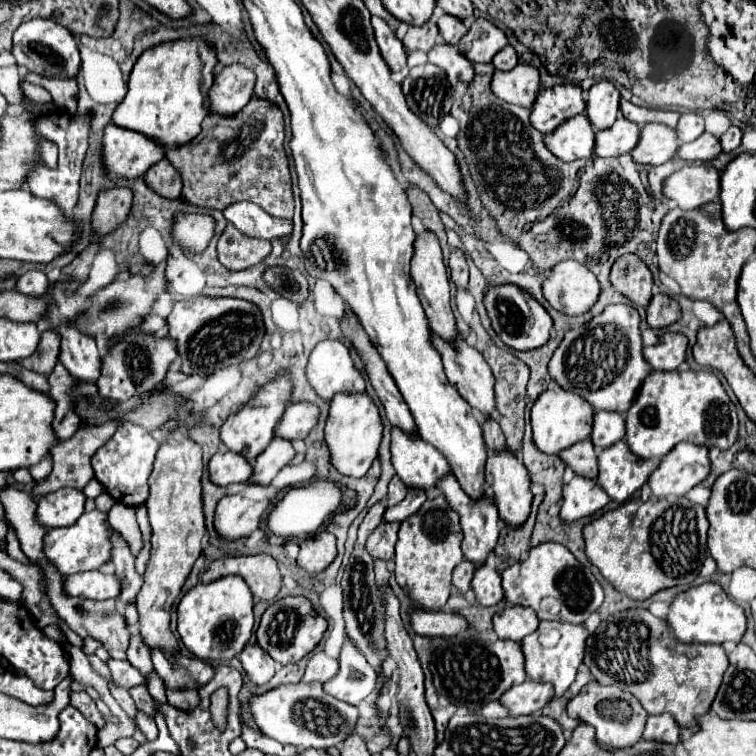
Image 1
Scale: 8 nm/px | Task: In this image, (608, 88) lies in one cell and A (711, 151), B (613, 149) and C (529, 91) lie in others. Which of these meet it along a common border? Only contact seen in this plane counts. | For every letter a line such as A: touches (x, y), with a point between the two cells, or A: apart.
A: apart
B: touches (610, 126)
C: apart

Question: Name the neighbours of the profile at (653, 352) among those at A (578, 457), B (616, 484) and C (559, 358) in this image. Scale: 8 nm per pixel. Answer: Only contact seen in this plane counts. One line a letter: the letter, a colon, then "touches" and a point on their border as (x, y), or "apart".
A: apart
B: apart
C: touches (645, 359)

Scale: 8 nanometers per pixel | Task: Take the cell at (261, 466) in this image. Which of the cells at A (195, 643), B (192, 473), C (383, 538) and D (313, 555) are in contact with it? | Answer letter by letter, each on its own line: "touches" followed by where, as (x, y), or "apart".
A: apart
B: apart
C: apart
D: apart

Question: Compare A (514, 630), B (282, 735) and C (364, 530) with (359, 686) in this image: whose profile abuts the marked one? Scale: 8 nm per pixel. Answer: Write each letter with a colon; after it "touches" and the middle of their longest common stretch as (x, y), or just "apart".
A: apart
B: touches (337, 698)
C: touches (362, 654)

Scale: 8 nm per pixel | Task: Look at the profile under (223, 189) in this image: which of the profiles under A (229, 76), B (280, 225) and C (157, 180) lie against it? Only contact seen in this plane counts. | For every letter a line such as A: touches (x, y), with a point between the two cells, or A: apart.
A: touches (232, 114)
B: touches (258, 207)
C: touches (177, 172)

